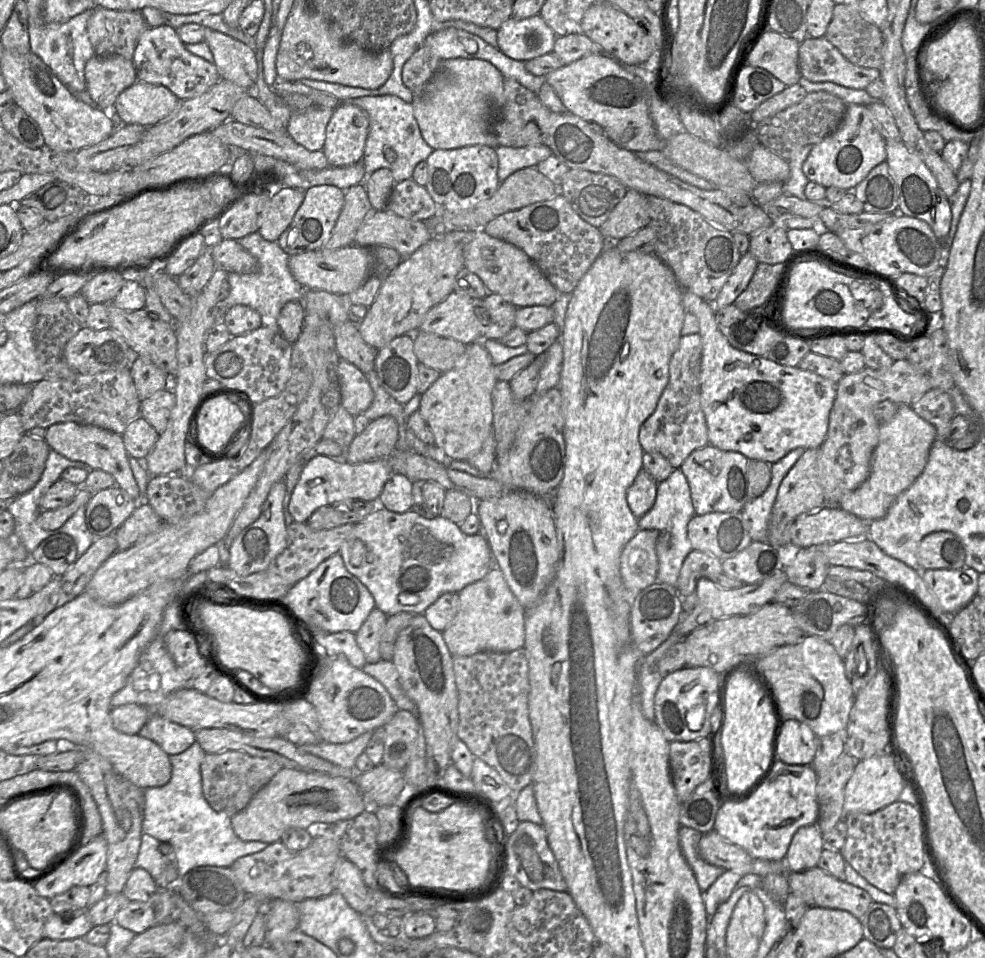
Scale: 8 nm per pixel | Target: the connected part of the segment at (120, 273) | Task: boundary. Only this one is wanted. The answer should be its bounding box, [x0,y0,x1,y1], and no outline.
[80,270,132,304]

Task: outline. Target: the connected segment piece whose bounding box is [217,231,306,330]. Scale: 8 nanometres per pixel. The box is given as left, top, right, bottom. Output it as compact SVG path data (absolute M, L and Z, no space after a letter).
M258 231L237 241L257 259L259 268L256 272L249 274L229 272L229 293L217 305L217 319L223 320L223 315L232 306L246 305L259 312L263 326L278 330L277 319L283 306L290 301L302 301L306 289L292 275L288 266L289 255L276 242L265 240Z

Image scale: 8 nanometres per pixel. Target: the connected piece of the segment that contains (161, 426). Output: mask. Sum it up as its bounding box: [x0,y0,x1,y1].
[140,389,175,435]

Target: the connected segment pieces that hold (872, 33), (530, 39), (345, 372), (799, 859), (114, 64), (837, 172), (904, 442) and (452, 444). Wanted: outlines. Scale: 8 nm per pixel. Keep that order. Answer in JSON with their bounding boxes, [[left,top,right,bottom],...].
[[825,4,883,69],[497,14,556,61],[337,360,374,417],[785,823,823,872],[85,55,138,110],[802,104,886,191],[838,405,936,521],[418,341,498,461]]

